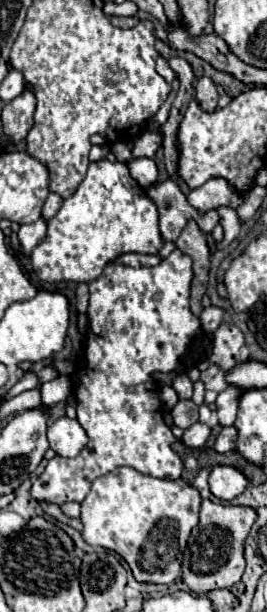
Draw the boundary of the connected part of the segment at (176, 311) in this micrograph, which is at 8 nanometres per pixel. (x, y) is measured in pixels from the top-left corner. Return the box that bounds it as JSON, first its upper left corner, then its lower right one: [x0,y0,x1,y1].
[31,249,199,505]

